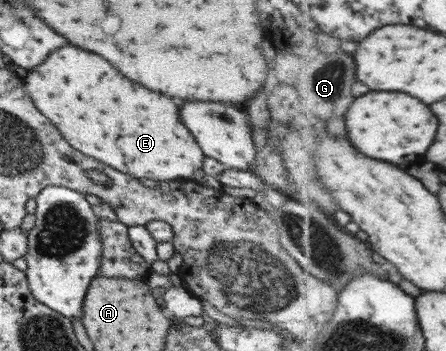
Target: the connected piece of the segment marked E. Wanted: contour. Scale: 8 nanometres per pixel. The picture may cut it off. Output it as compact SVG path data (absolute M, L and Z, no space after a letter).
M61 47L59 51L53 51L43 65L28 71L24 83L35 107L45 117L49 117L51 123L55 123L67 143L71 143L85 155L111 165L117 171L123 171L137 179L165 182L191 181L195 171L201 168L203 151L195 143L193 135L179 121L179 107L173 103L173 99L149 91L139 83L131 83L99 55L93 55L79 47Z

